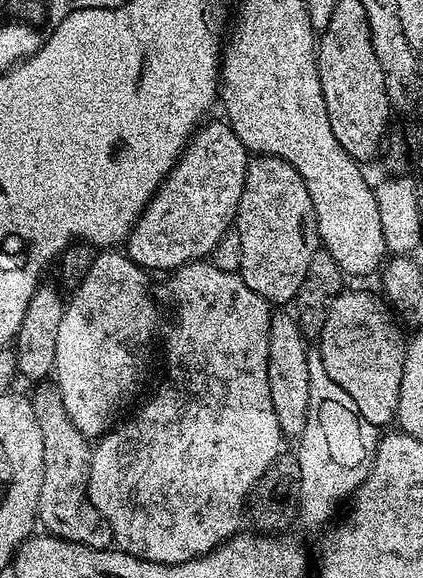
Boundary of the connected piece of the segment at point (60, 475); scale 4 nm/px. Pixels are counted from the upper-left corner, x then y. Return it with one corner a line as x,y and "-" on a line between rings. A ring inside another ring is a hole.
54,380
38,382
35,393
30,394
31,406
41,427
41,439
45,439
45,479
41,479
38,524
43,525
52,537
60,537
73,543
81,543
94,549
112,548
113,538
109,523
93,507
87,494
89,467
91,466
92,442
69,419
61,391

